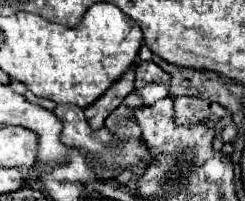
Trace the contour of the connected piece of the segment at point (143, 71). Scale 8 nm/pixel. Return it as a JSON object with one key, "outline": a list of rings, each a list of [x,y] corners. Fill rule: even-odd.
{"outline":[[[139,61],[137,63],[135,87],[143,87],[147,83],[167,83],[169,79],[171,79],[171,75],[165,73],[157,63],[153,63],[153,61]]]}

